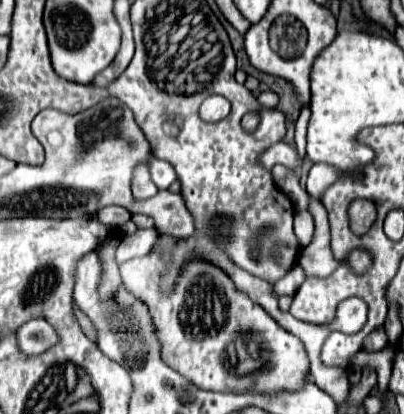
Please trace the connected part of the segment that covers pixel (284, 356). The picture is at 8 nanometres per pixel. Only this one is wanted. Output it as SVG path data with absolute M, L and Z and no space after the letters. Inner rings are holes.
M160 251L144 255L143 264L136 263L138 259L122 263L121 279L126 289L149 308L154 321L154 333L160 341L162 361L176 369L184 379L204 391L250 395L298 391L298 387L306 383L310 361L300 339L284 331L262 307L252 303L246 295L238 293L224 271L206 261L190 261L174 285L172 295L162 295L158 283L166 267ZM222 351L226 351L226 363L230 363L238 375L222 367Z

